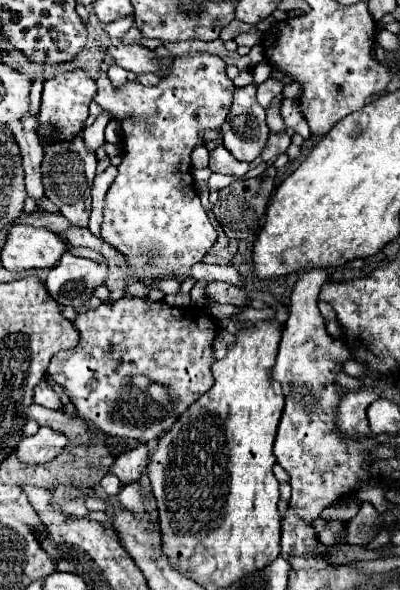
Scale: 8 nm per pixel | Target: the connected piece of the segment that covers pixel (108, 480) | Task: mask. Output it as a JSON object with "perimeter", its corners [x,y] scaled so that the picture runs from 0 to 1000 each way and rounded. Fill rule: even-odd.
{"perimeter":[[[265,803],[265,807],[255,810],[250,824],[255,824],[255,827],[265,831],[265,837],[275,837],[275,841],[285,841],[285,837],[300,834],[300,814],[295,814],[285,803]]]}

